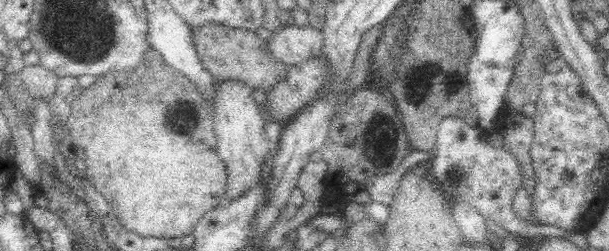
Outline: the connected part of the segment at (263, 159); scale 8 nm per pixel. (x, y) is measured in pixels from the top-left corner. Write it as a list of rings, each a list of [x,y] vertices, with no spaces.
[[[219,80],[214,82],[216,88],[213,106],[214,128],[217,134],[217,152],[227,162],[227,186],[225,197],[231,202],[233,198],[243,196],[253,184],[259,182],[265,166],[271,159],[273,147],[265,119],[259,112],[258,105],[252,98],[253,90],[238,80]]]

